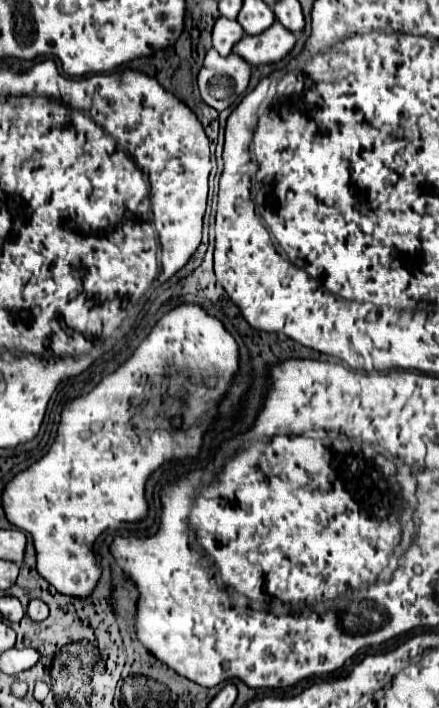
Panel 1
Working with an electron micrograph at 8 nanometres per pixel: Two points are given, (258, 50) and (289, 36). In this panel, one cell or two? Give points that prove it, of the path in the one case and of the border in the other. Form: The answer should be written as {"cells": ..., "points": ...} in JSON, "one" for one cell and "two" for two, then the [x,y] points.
{"cells":"one","points":[[275,52]]}

